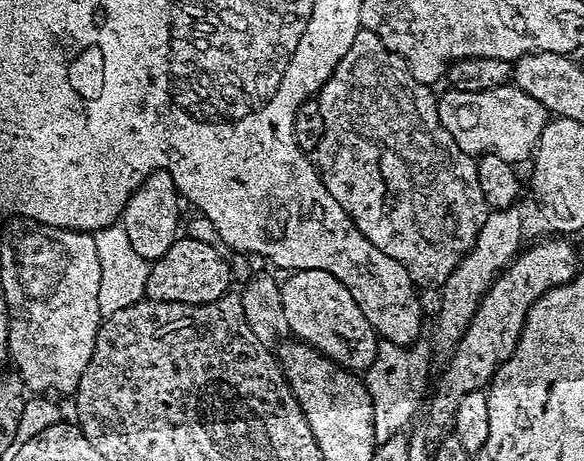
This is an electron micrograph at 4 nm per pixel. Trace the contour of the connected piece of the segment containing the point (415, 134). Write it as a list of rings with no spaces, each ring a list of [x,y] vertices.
[[[361,29],[357,33],[353,45],[349,45],[349,53],[345,53],[345,57],[341,57],[334,73],[328,77],[327,84],[319,90],[317,102],[321,117],[325,121],[325,129],[317,152],[317,170],[325,189],[333,197],[333,201],[337,201],[337,205],[341,205],[341,209],[345,209],[345,213],[357,225],[357,229],[361,229],[363,236],[369,241],[373,241],[373,245],[377,245],[377,249],[381,249],[381,253],[385,253],[385,257],[393,257],[393,261],[405,265],[416,288],[442,288],[443,282],[457,269],[459,262],[471,252],[471,247],[479,236],[479,230],[483,228],[483,222],[487,220],[489,208],[481,193],[479,164],[472,156],[463,152],[461,145],[457,145],[457,141],[453,141],[449,129],[445,129],[439,116],[439,100],[436,92],[430,86],[418,83],[406,64],[400,58],[396,58],[395,54],[386,48],[374,33]]]

